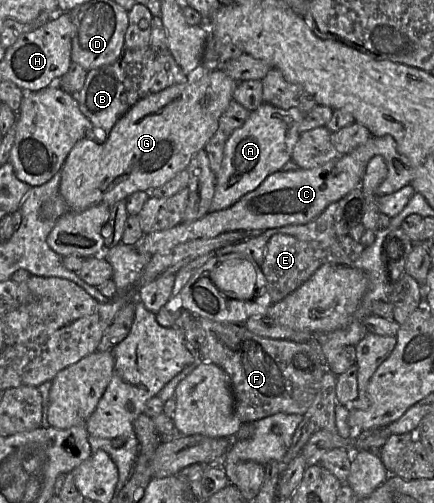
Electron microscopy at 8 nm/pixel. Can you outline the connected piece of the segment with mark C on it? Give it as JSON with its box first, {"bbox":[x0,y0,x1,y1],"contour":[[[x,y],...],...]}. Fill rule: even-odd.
{"bbox":[133,134,413,256],"contour":[[[389,134],[371,136],[352,151],[321,166],[309,169],[299,167],[297,170],[272,173],[256,189],[242,196],[232,206],[208,212],[192,222],[144,234],[133,246],[141,253],[153,256],[167,254],[175,246],[190,240],[214,238],[226,232],[243,231],[250,236],[272,228],[308,223],[321,214],[330,203],[338,202],[353,189],[361,187],[367,164],[375,155],[383,156],[388,168],[386,178],[377,188],[377,196],[393,193],[411,183],[413,179],[411,161],[398,151],[395,139]]]}

